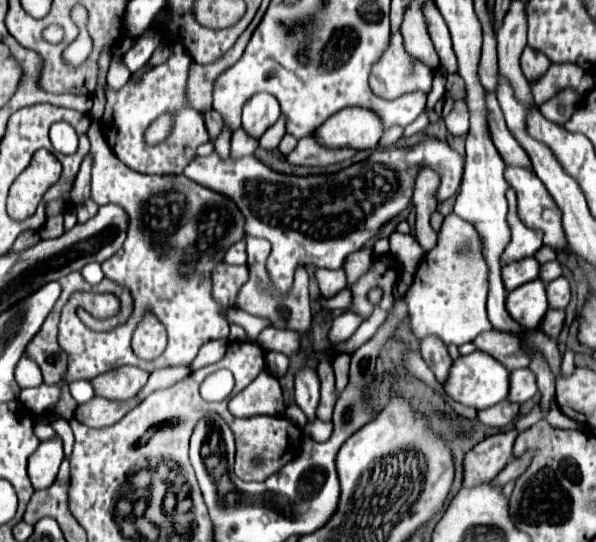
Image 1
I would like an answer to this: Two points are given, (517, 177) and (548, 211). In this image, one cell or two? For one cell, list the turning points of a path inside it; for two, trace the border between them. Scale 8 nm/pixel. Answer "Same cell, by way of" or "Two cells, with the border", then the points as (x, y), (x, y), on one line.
Same cell, by way of (553, 211)

